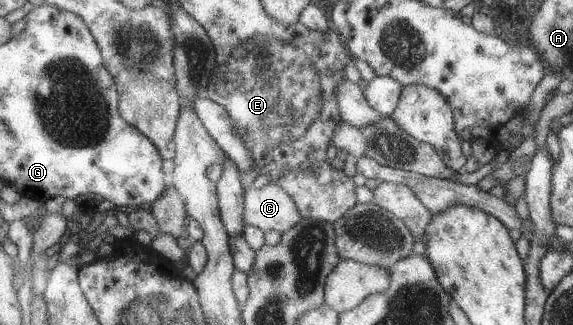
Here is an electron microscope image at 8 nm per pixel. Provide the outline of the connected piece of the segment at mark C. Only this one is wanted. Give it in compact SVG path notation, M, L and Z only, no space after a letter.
M273 182L255 188L250 185L244 190L244 225L252 225L264 232L268 230L276 230L279 234L284 234L286 230L290 230L292 226L296 226L302 220L302 216L298 214L298 208L292 199Z

